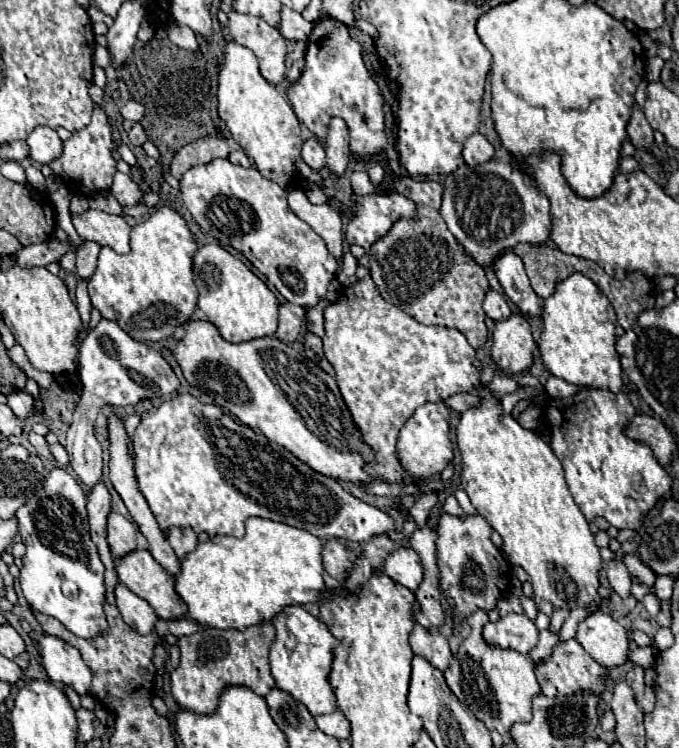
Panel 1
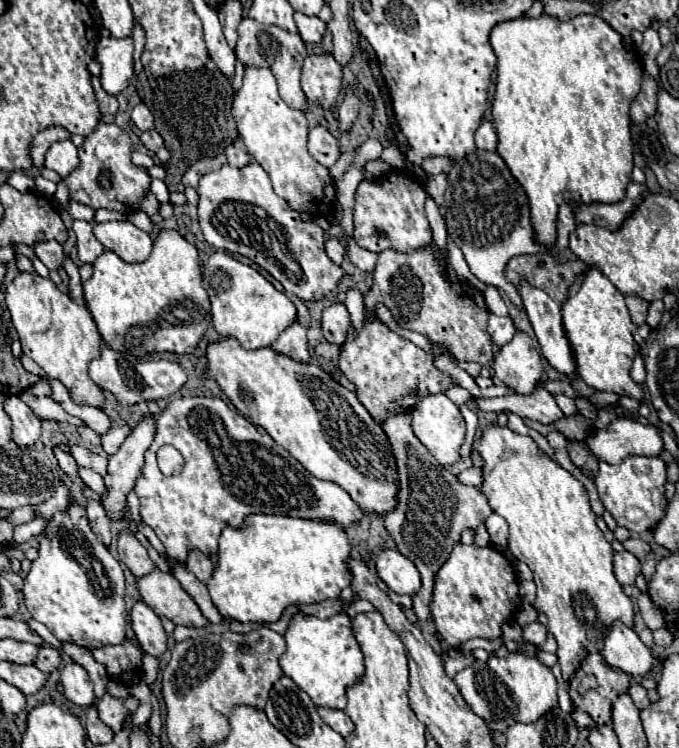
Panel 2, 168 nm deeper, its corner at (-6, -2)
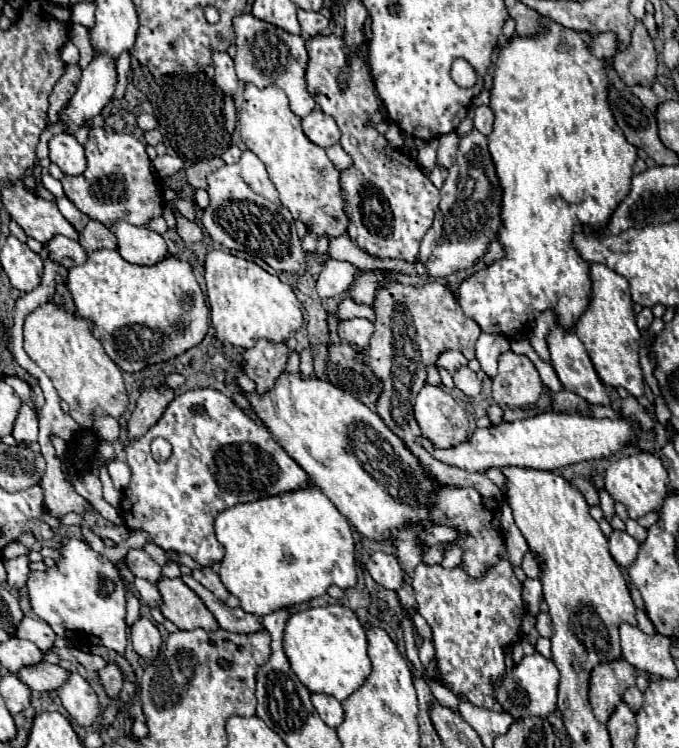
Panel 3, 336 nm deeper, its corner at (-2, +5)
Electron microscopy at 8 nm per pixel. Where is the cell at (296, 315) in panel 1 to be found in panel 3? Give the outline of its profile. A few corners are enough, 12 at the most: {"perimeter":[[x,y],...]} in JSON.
{"perimeter":[[258,340],[244,352],[246,374],[258,392],[274,386],[292,350]]}

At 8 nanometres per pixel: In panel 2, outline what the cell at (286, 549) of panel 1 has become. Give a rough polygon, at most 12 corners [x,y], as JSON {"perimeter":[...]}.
{"perimeter":[[248,515],[208,591],[240,623],[338,599],[342,525]]}

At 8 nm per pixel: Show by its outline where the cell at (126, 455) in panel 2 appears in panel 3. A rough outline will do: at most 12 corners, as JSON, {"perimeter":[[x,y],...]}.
{"perimeter":[[144,390],[128,420],[124,446],[160,420],[172,390]]}

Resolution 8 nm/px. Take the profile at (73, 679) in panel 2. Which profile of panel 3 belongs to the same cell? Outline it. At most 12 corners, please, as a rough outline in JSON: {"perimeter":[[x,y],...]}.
{"perimeter":[[80,674],[58,688],[62,706],[80,726],[100,714],[98,696]]}

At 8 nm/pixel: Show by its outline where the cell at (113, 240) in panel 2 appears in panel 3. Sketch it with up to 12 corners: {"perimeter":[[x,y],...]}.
{"perimeter":[[118,220],[110,232],[120,256],[150,266],[168,254],[164,238]]}

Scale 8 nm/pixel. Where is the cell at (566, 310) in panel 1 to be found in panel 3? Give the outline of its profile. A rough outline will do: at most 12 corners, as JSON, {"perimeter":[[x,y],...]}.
{"perimeter":[[590,266],[574,324],[602,384],[644,394],[628,282]]}

